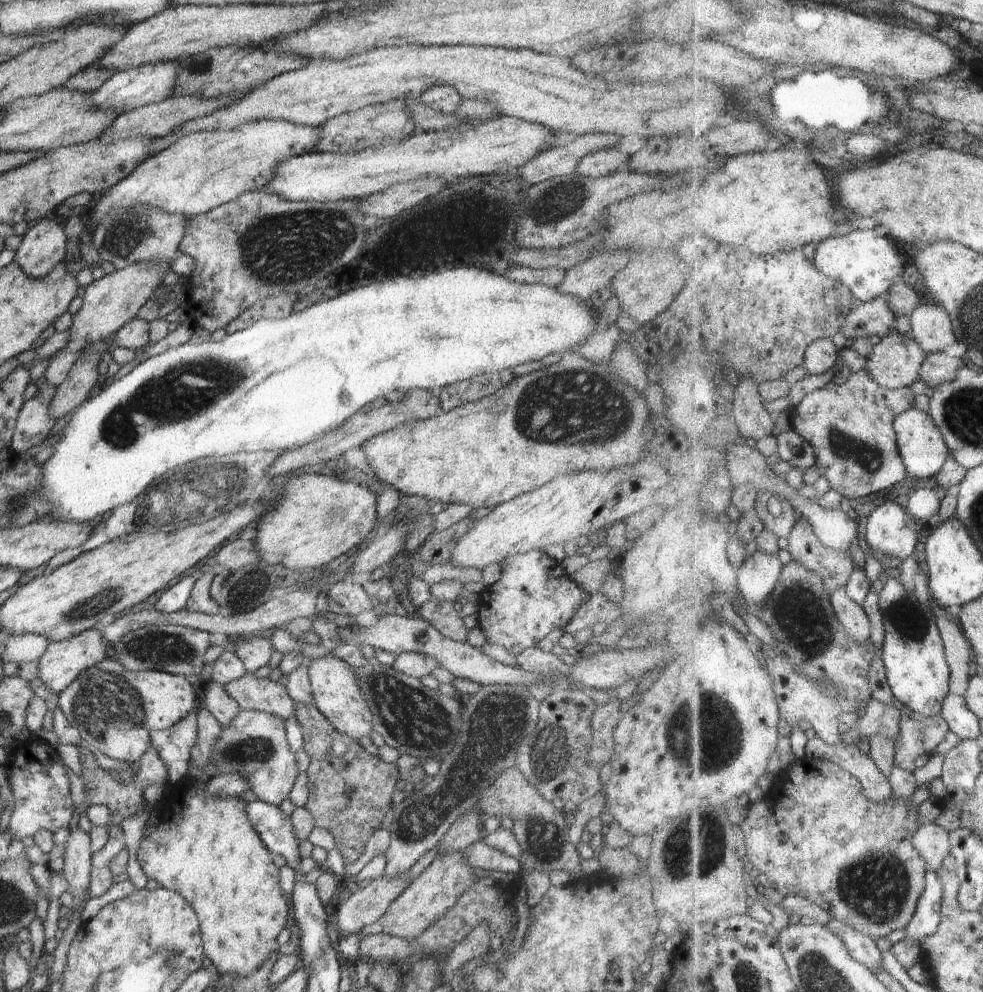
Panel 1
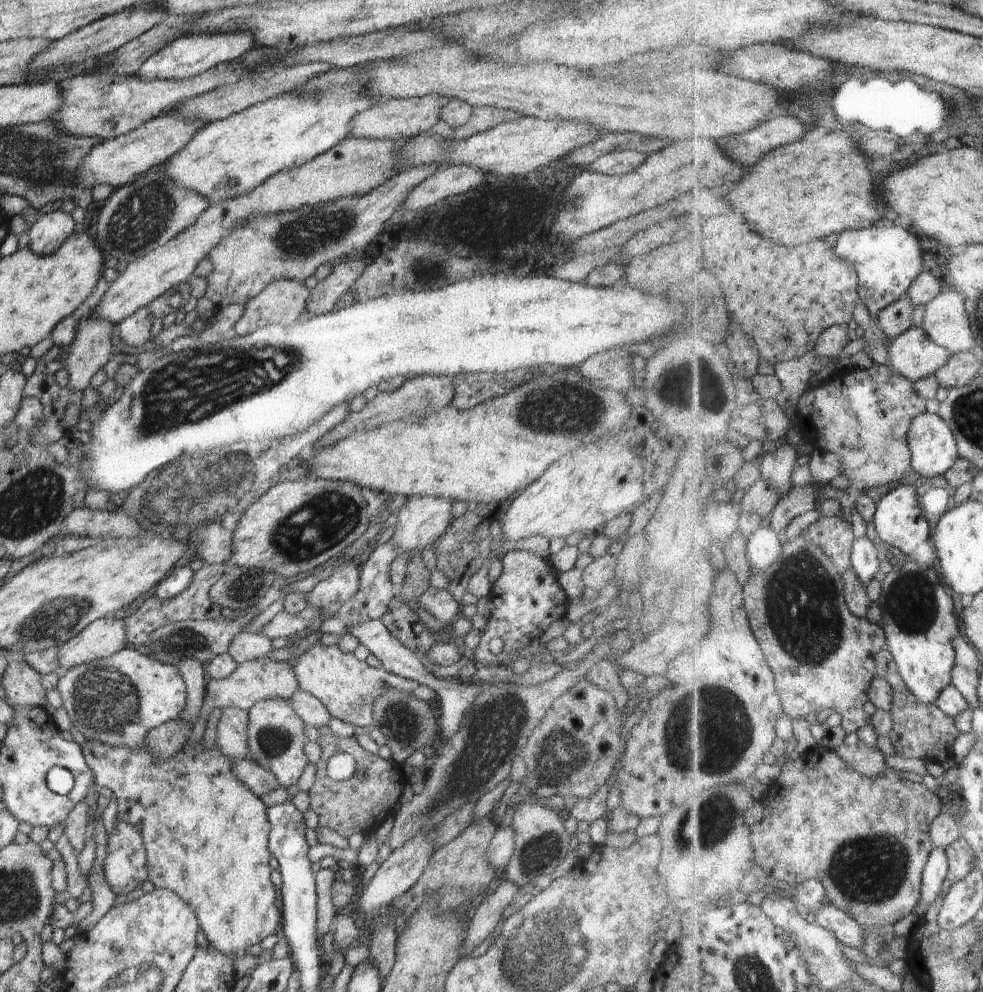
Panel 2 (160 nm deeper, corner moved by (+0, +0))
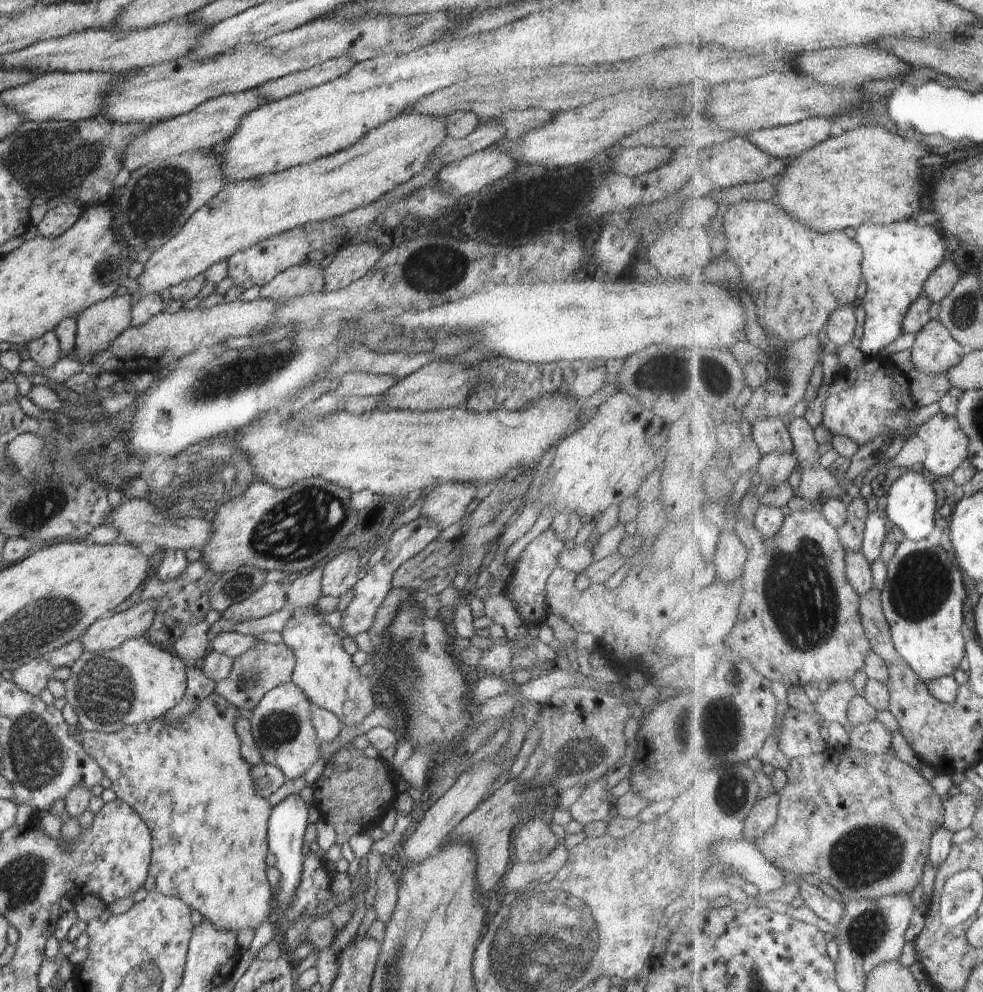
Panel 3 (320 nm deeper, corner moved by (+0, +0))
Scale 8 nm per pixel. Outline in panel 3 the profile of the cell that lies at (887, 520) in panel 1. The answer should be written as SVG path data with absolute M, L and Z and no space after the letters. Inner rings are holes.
M910 470L894 482L888 493L886 510L900 539L921 541L932 536L933 529L937 528L940 494L942 494L942 490L938 490L937 484L929 482L920 472Z

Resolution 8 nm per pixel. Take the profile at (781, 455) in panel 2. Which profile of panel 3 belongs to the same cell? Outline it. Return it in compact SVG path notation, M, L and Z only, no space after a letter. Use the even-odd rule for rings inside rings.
M760 417L753 422L752 429L752 435L765 455L774 451L796 452L790 427L784 422L784 417Z

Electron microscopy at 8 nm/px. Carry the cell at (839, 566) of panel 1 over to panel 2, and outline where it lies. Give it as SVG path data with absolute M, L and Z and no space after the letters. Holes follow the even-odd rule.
M844 516L826 517L820 520L804 533L813 543L819 544L833 558L839 571L844 574L853 568L853 546L857 539L852 529L851 520Z

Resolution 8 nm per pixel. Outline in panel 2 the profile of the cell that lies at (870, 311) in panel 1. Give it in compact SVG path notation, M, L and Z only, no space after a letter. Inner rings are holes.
M906 296L888 307L878 317L878 324L887 336L895 339L914 327L914 310L916 305Z

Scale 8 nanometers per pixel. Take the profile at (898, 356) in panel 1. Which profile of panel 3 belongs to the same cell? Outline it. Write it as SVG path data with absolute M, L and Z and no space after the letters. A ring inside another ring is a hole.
M932 319L918 334L912 361L916 372L949 373L966 356L964 345L940 320Z

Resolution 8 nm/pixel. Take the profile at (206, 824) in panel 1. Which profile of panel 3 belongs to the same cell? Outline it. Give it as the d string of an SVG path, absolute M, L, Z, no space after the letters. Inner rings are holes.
M214 692L205 698L198 706L186 716L172 721L170 724L163 721L162 717L156 717L140 724L128 725L115 733L97 733L86 731L78 725L72 728L74 733L82 733L82 746L84 750L100 765L103 773L110 778L111 789L123 803L129 804L139 814L139 817L147 824L151 834L151 861L145 889L148 892L158 891L169 897L183 900L191 909L196 909L214 927L220 930L231 930L237 934L243 928L258 928L264 920L268 920L270 914L270 899L275 896L275 890L270 887L266 880L266 854L269 846L267 843L267 822L270 818L272 807L268 800L256 792L252 780L251 766L240 754L241 742L236 734L234 723L242 714L240 709L229 700Z

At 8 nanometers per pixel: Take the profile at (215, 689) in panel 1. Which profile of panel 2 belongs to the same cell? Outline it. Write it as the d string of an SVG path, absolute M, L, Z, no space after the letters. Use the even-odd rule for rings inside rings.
M224 707L217 724L217 745L220 752L233 762L246 759L249 754L247 745L247 724L249 714L238 707Z

